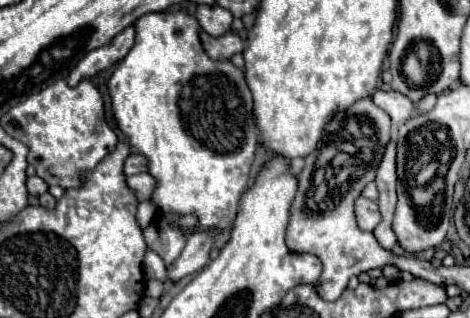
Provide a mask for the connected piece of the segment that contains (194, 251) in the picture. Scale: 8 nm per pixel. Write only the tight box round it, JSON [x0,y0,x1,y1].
[167,229,231,281]

